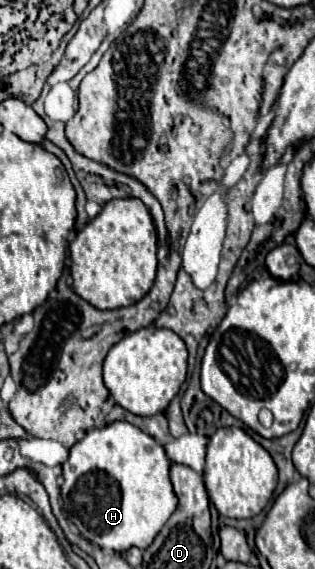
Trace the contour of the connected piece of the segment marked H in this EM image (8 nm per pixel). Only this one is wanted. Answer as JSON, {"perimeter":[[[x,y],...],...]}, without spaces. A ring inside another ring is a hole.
{"perimeter":[[[125,420],[89,430],[63,464],[63,512],[95,546],[115,552],[127,552],[133,546],[145,550],[177,508],[169,466],[163,446]]]}

